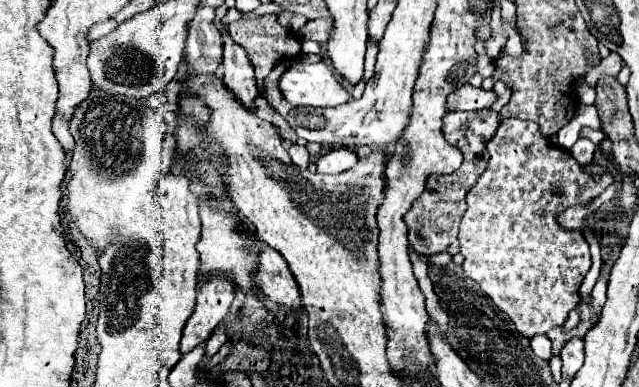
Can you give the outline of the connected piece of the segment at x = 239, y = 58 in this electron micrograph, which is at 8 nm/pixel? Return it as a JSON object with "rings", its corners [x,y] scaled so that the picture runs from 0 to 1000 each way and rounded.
{"rings":[[[343,65],[349,85],[349,209],[352,220],[374,251],[380,256],[393,287],[399,287],[396,256],[405,245],[402,220],[399,220],[399,178],[396,163],[387,147],[387,132],[368,111],[355,80],[355,65]]]}

